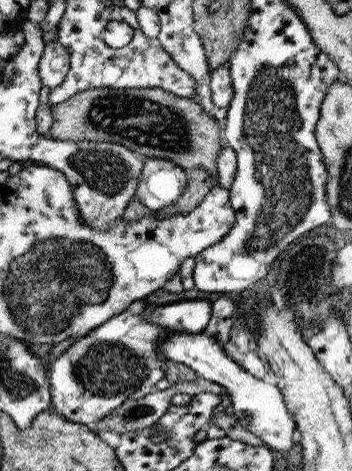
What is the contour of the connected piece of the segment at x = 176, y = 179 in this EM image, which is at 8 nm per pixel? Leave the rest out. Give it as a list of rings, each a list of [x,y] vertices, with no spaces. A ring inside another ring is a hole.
[[[142,156],[141,181],[136,198],[156,212],[178,201],[189,185],[188,171],[169,159]]]

